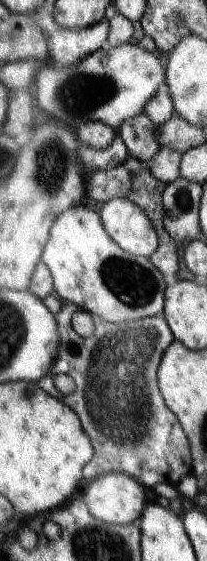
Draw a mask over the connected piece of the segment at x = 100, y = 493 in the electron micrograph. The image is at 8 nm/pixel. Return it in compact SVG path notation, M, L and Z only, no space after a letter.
M109 472L89 482L84 493L78 493L93 518L107 524L131 524L139 521L147 496L141 482L123 472Z

